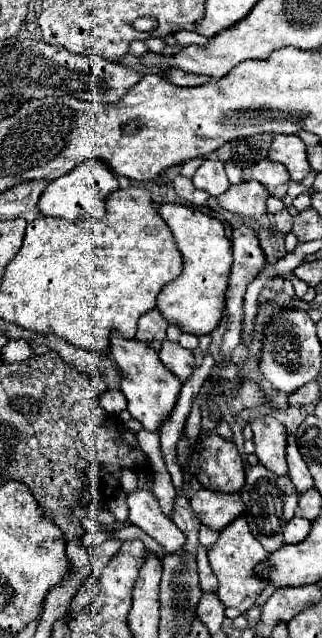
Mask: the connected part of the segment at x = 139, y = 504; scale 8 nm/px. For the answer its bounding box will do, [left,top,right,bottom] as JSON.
[127,490,185,554]

